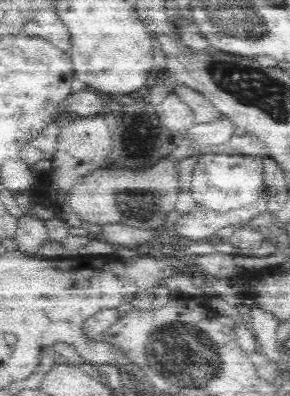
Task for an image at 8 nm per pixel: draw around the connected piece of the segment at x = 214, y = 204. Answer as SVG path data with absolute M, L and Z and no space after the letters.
M227 154L202 155L195 163L191 176L191 191L195 199L213 211L229 211L233 207L253 203L266 190L263 184L262 159Z

